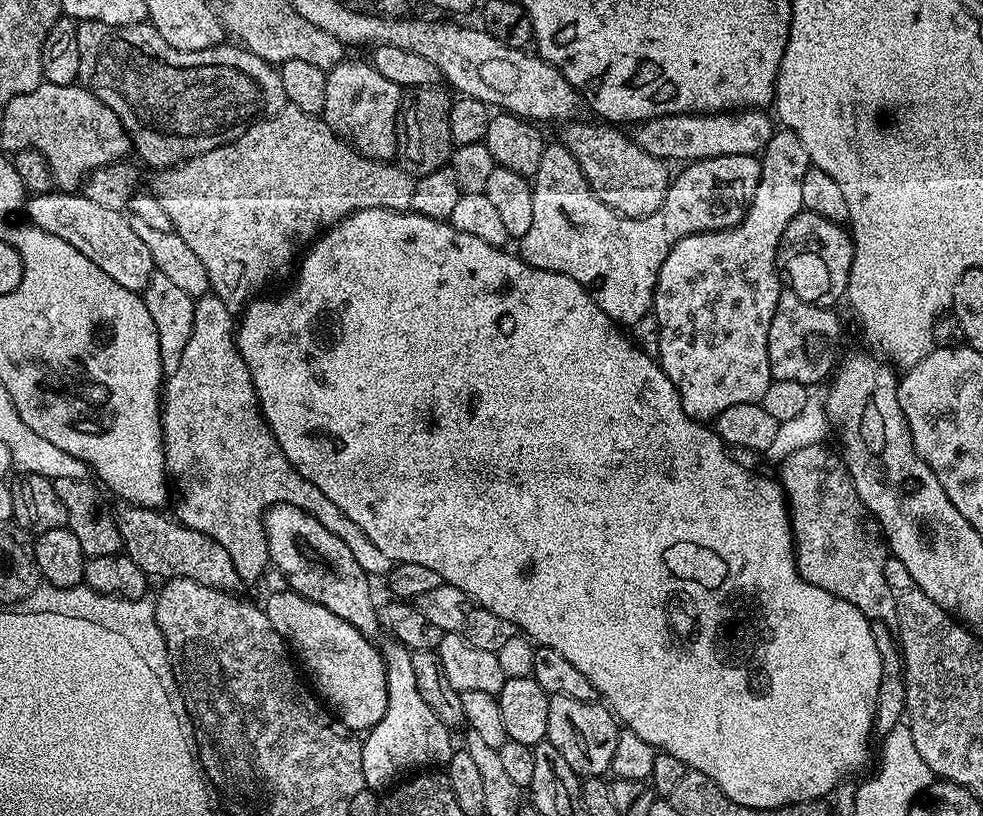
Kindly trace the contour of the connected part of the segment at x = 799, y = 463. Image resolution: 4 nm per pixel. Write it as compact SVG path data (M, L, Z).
M815 444L790 454L779 468L778 483L788 497L801 576L858 606L873 622L895 621L896 599L884 573L890 552L879 522L868 513L862 498L858 498L843 459L828 446Z

